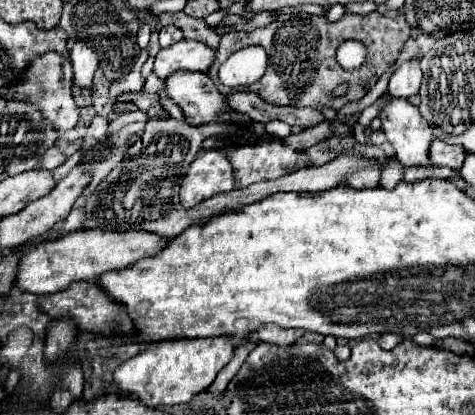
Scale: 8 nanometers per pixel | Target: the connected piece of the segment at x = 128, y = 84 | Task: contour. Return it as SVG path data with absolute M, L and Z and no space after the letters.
M142 50L142 54L140 54L136 59L136 62L134 62L132 70L121 78L119 82L114 82L114 84L112 84L112 94L114 94L114 96L118 96L118 94L124 92L124 90L142 92L146 80L142 78L141 68L146 60L148 60L148 50Z

